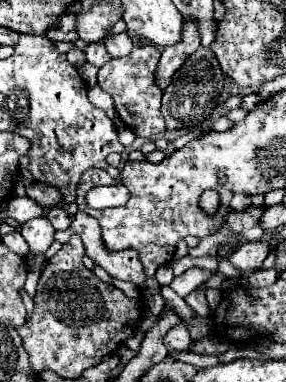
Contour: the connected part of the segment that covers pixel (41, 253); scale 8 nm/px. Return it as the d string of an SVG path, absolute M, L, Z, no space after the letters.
M37 217L37 219L31 219L31 221L21 225L21 235L29 245L29 275L27 275L25 291L33 297L35 289L37 289L39 275L45 269L45 265L43 265L45 263L45 253L53 243L55 229L47 221L47 217Z

